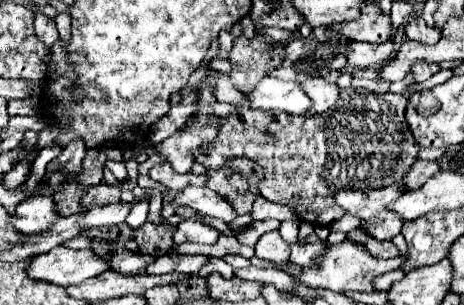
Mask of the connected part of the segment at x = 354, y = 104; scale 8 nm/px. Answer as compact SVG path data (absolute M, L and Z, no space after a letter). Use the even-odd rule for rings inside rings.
M341 89L337 105L311 119L239 107L229 117L219 117L217 131L211 145L193 153L195 161L209 169L221 169L229 159L249 157L265 173L257 185L259 193L271 203L289 205L301 221L311 225L331 225L345 215L333 201L337 189L395 185L419 153L419 145L405 125L405 95L367 89ZM269 135L273 141L267 141Z

